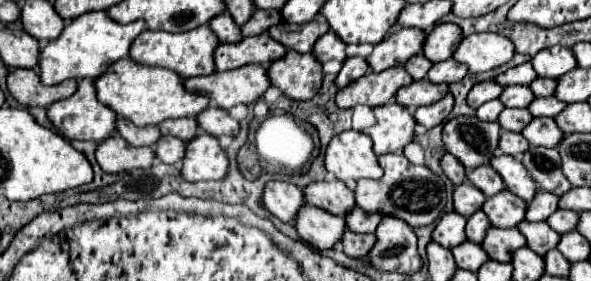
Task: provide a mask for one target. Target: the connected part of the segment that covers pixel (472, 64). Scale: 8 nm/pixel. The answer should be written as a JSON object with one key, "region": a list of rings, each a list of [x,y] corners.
{"region":[[[484,32],[466,36],[454,52],[454,58],[468,64],[470,72],[488,72],[510,62],[514,52],[516,48],[506,36]]]}

